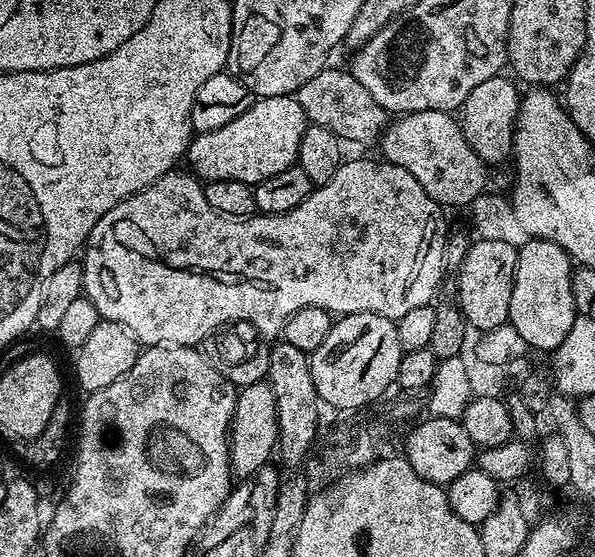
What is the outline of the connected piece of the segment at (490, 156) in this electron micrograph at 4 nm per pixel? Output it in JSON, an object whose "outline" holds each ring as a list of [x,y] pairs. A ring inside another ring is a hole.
{"outline":[[[500,73],[489,77],[489,81],[481,81],[469,97],[465,97],[461,108],[461,126],[465,141],[488,165],[499,163],[502,159],[510,160],[515,146],[515,118],[519,112],[521,91],[514,78]]]}

